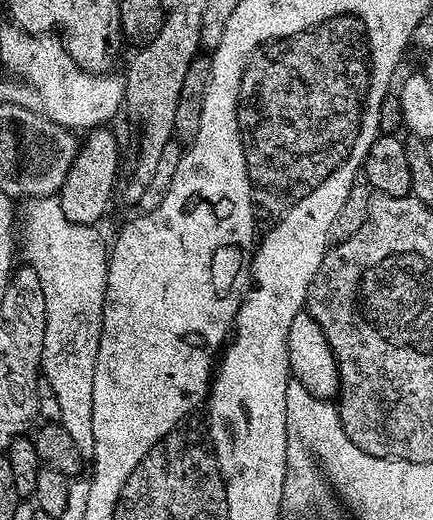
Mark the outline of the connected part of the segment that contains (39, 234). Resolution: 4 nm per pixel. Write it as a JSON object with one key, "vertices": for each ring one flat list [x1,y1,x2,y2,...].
{"vertices":[[58,196,33,197,22,202,21,224,17,233,21,238,21,257,41,279,45,291,45,343,43,344,42,376,53,387,61,407,58,424,69,431,74,441,89,443,93,439,93,367,97,363,97,347,103,326,103,304,107,286,107,258,109,245,98,233,95,225,78,225,70,222,61,209]]}

